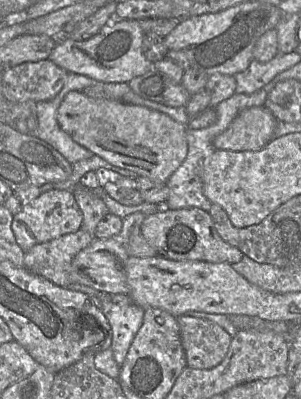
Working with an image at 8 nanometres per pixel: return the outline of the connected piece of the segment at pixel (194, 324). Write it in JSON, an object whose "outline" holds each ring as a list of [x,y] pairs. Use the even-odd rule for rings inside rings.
{"outline":[[[194,316],[177,319],[188,367],[211,369],[224,360],[233,338],[223,327]]]}

